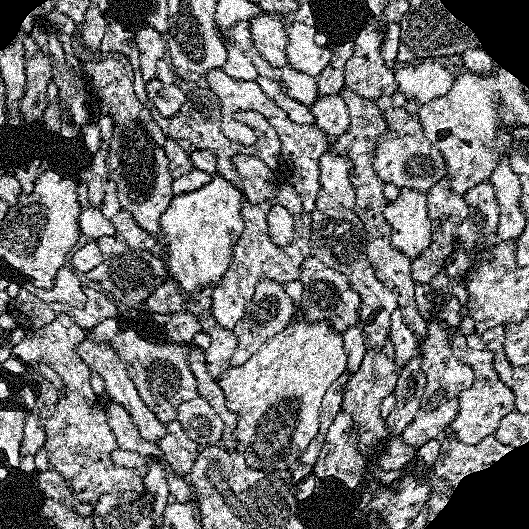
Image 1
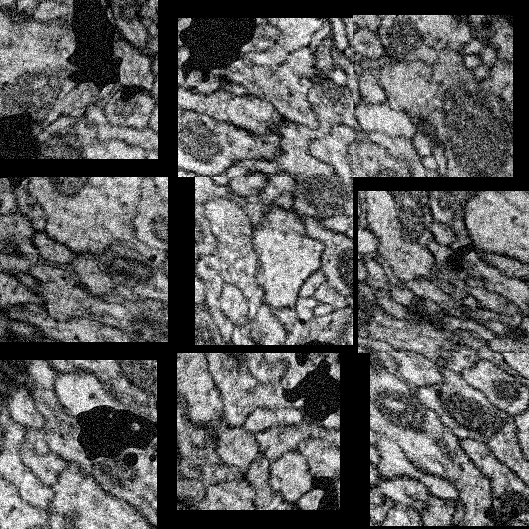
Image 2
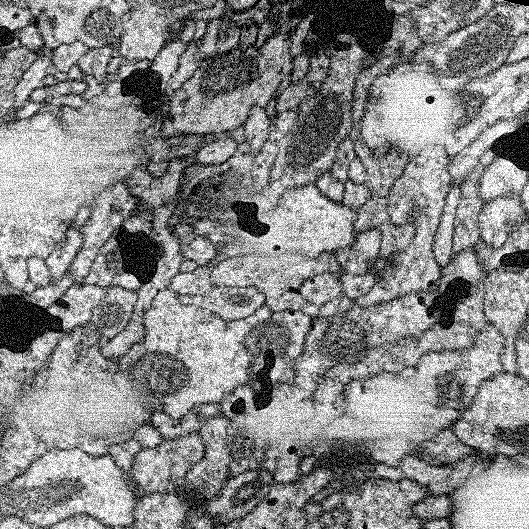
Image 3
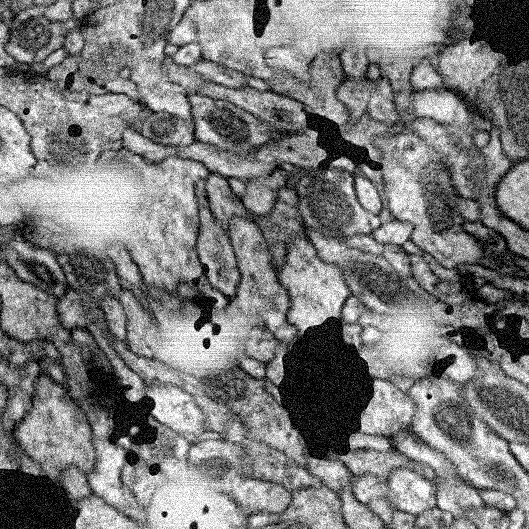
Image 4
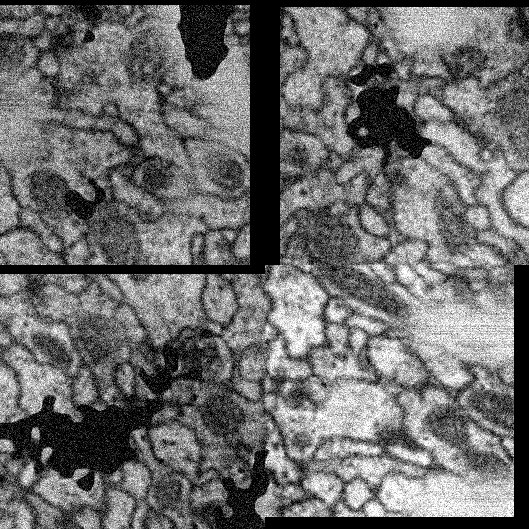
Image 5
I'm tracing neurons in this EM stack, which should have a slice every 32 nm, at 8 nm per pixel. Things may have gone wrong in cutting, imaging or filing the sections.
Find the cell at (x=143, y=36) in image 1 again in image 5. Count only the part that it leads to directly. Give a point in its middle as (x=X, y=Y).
(x=454, y=374)

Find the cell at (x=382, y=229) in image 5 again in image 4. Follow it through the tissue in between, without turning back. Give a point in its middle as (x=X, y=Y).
(x=368, y=198)

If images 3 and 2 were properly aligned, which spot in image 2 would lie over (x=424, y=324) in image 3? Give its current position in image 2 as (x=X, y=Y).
(x=195, y=419)

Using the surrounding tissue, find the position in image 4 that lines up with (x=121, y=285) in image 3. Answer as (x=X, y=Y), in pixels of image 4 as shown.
(x=197, y=128)

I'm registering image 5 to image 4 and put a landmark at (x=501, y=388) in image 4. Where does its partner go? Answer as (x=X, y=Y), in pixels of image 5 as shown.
(x=499, y=396)

